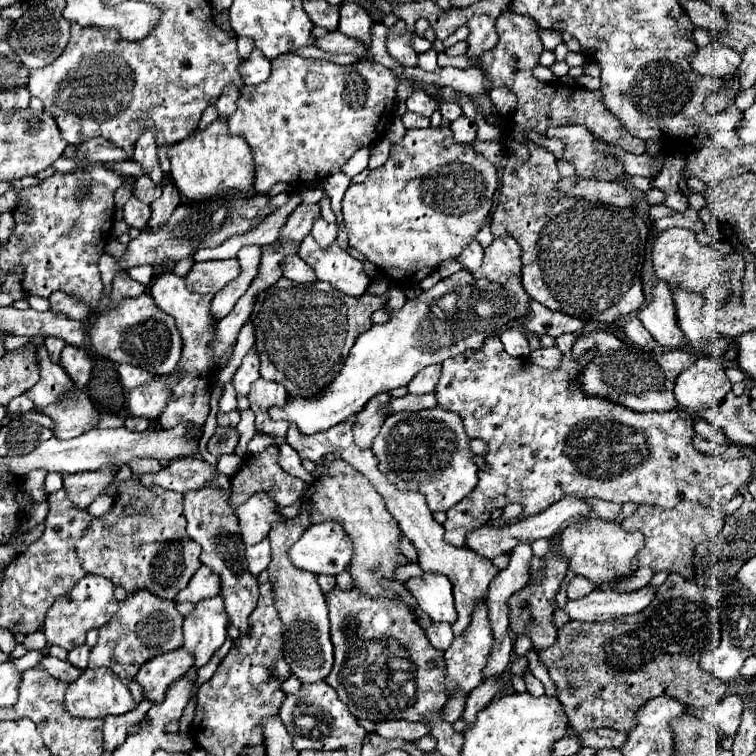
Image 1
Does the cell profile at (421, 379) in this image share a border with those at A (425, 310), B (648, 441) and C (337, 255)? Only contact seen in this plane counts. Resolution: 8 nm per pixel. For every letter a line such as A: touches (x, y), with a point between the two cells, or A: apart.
A: touches (420, 371)
B: touches (439, 378)
C: apart

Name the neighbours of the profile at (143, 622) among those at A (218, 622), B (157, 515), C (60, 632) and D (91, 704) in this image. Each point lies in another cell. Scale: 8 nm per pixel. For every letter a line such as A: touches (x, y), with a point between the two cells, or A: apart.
A: touches (182, 630)
B: touches (152, 593)
C: touches (110, 617)
D: touches (111, 671)

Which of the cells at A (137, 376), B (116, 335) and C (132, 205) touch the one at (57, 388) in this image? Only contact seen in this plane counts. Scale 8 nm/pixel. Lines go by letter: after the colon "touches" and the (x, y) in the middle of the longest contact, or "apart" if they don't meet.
A: apart
B: apart
C: apart

